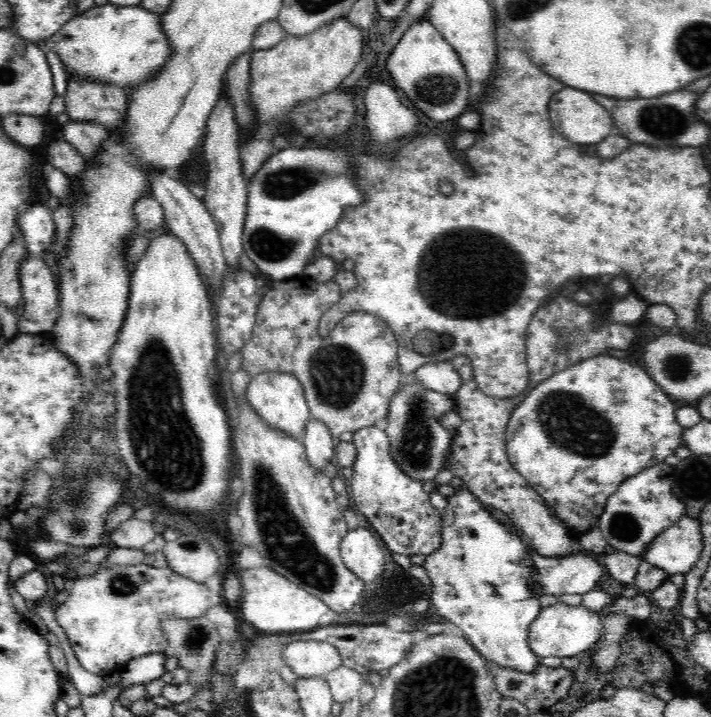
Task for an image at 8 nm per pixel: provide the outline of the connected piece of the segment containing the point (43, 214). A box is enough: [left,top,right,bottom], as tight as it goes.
[18,204,56,256]

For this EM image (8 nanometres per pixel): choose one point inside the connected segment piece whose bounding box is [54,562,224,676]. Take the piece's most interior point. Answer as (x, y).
(113, 616)

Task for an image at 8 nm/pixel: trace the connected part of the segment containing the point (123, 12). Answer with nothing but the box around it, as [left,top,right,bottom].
[43,4,171,92]

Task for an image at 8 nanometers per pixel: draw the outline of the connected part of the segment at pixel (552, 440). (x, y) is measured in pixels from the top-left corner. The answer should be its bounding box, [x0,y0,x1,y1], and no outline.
[506,355,683,538]

